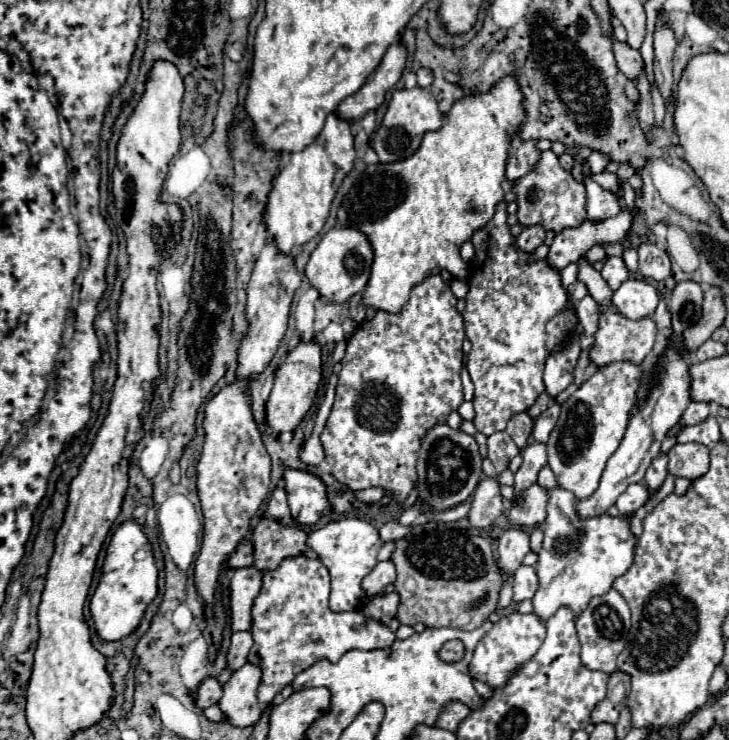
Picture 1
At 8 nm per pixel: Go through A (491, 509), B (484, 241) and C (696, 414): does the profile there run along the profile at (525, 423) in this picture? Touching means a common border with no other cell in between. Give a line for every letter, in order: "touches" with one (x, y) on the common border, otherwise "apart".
A: apart
B: touches (512, 416)
C: apart

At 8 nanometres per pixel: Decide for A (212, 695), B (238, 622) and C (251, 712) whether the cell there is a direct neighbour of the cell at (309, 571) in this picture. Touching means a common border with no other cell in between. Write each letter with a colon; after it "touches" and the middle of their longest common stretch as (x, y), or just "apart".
A: apart
B: touches (254, 600)
C: touches (259, 682)

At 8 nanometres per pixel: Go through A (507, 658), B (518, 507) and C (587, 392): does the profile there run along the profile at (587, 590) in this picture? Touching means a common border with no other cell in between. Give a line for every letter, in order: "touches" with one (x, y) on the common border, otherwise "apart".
A: touches (538, 617)
B: touches (545, 507)
C: touches (568, 491)

